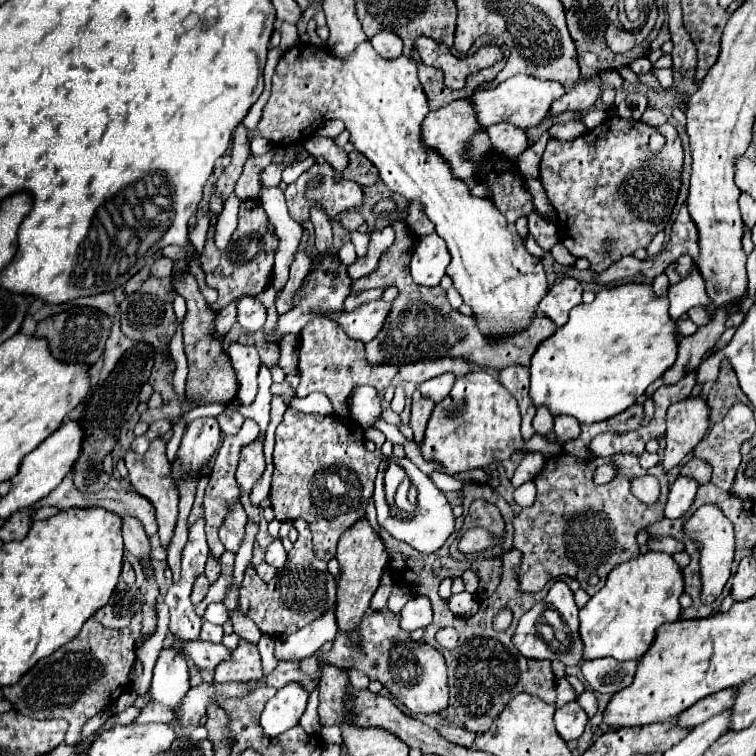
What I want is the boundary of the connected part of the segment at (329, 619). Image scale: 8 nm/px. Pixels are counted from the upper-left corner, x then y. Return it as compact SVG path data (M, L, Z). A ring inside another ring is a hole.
M333 610L327 612L327 616L321 616L319 620L313 620L307 624L307 628L301 628L299 632L279 638L275 642L275 658L281 660L303 660L305 656L311 656L319 648L323 648L327 642L333 642L338 633L335 614Z

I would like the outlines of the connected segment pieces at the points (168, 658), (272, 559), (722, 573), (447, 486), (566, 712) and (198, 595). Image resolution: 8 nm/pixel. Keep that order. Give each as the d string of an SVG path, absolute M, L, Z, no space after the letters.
M163 648L153 670L153 682L151 682L153 702L163 704L171 710L179 710L189 688L191 682L189 682L187 660L183 660L179 652Z
M273 540L269 544L269 548L267 548L265 554L267 554L265 556L265 562L271 564L271 566L275 566L275 568L281 568L285 564L285 560L287 560L287 552L285 552L281 540Z
M703 504L701 508L697 508L697 512L685 520L683 524L683 532L697 544L701 544L701 558L699 558L699 568L701 568L701 602L703 604L713 604L729 574L731 574L731 566L734 561L735 554L735 537L733 525L730 520L725 518L725 514L721 512L719 506L715 504Z
M433 472L433 474L431 474L431 480L433 480L443 492L461 492L461 488L463 488L463 484L465 484L465 482L461 482L461 480L455 480L455 478L443 474L443 472Z
M577 702L565 704L561 710L555 712L555 726L563 740L573 740L583 734L583 728L587 724L587 714Z
M201 574L201 576L195 580L193 592L191 592L191 602L193 602L193 604L199 604L199 602L205 598L207 590L209 590L209 580L207 580L205 574Z

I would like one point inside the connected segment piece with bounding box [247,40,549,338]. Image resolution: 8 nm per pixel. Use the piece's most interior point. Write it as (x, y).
(381, 102)

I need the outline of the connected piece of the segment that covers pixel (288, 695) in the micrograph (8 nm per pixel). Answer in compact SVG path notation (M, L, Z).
M289 682L265 704L261 714L261 726L267 736L279 736L293 728L305 712L309 692L299 682Z

